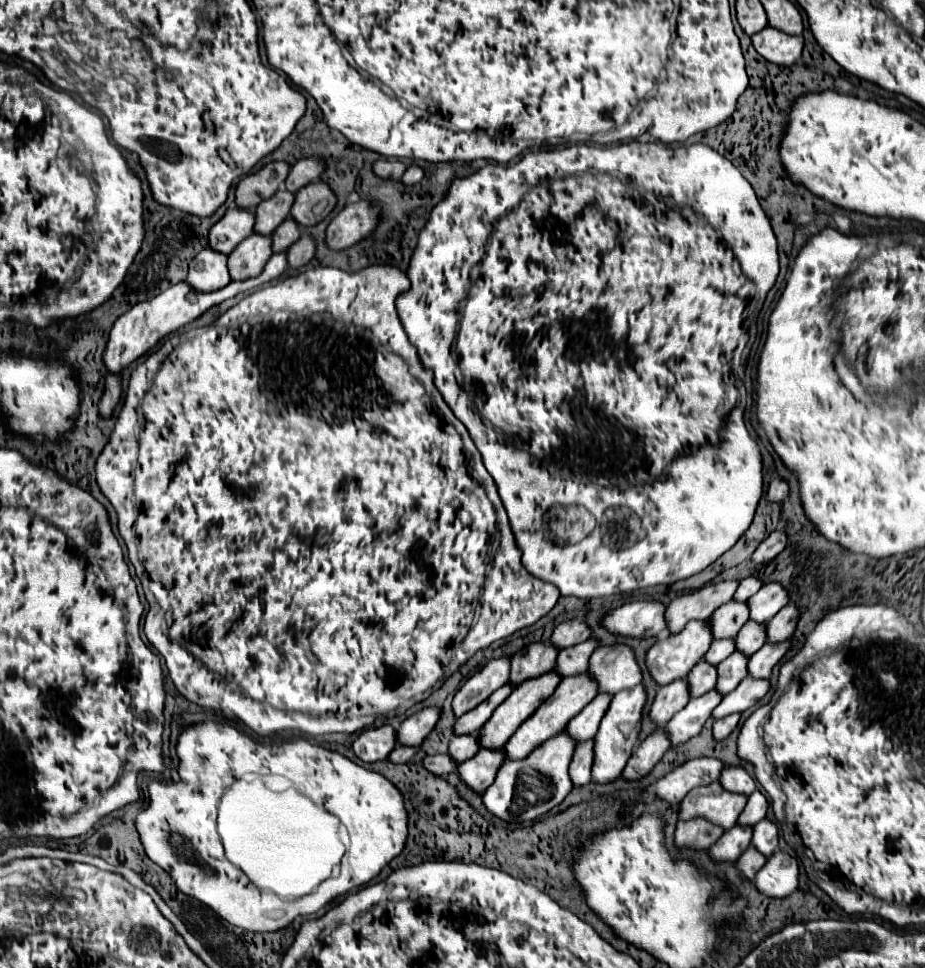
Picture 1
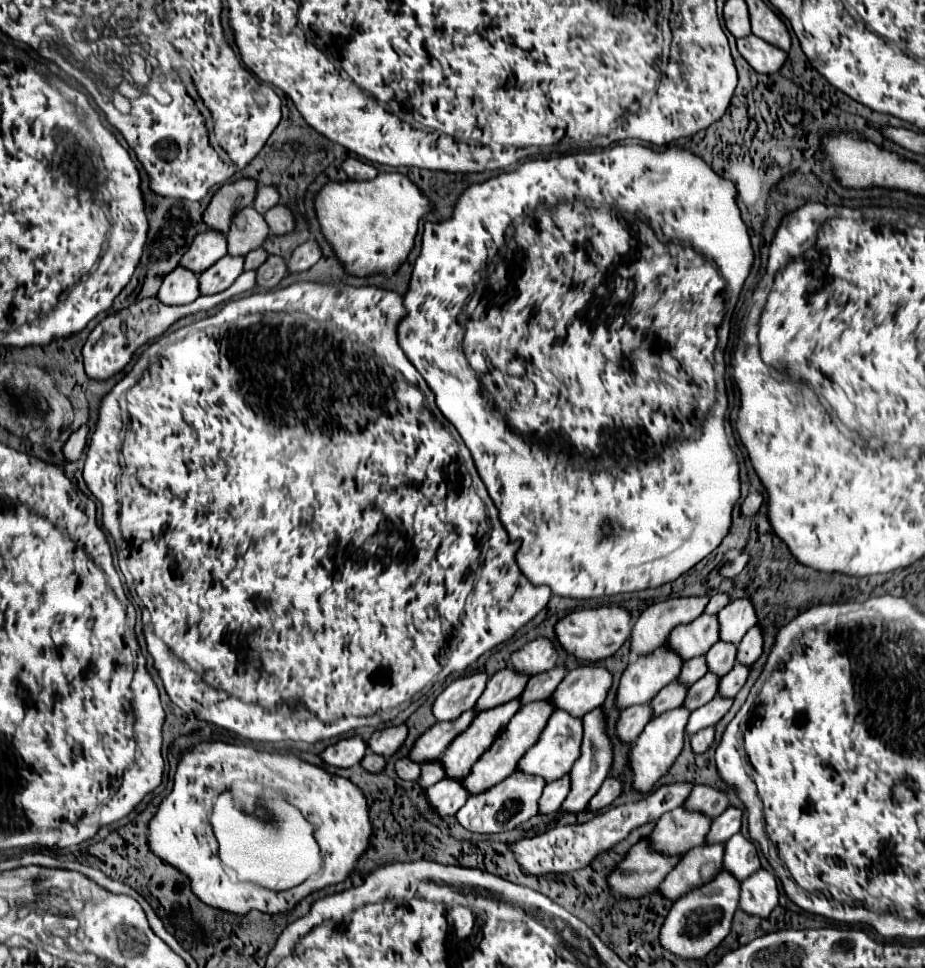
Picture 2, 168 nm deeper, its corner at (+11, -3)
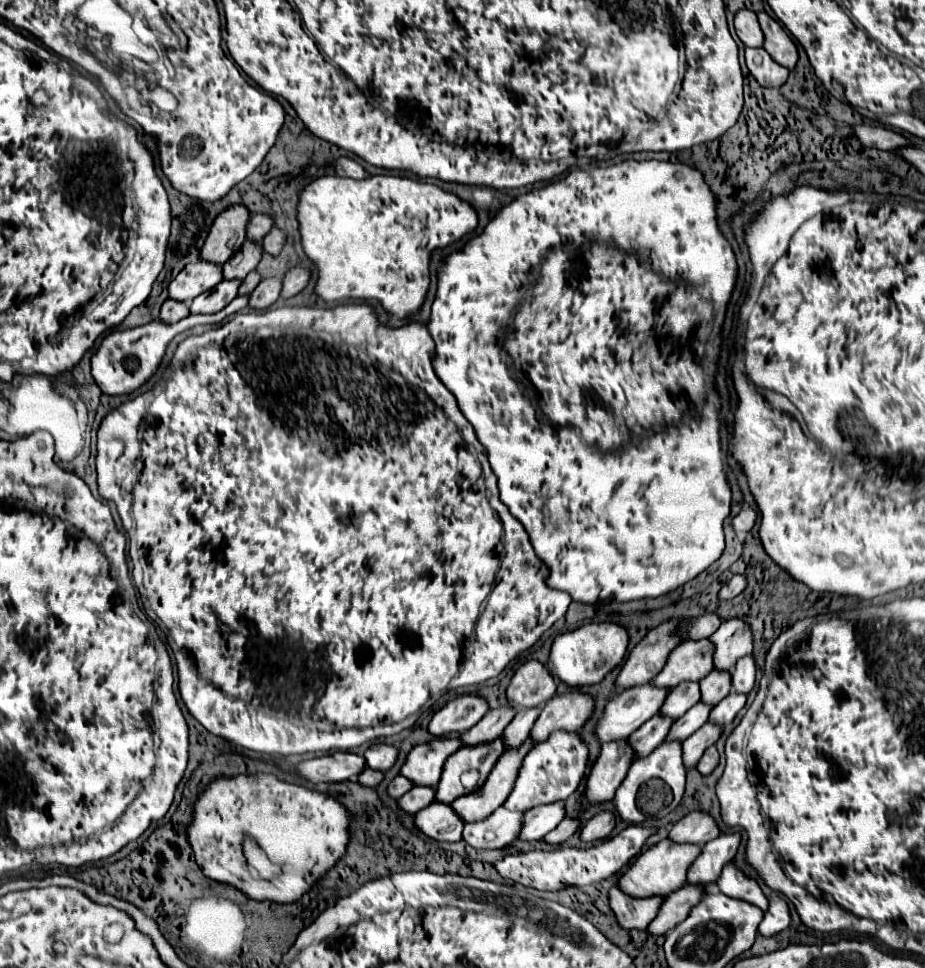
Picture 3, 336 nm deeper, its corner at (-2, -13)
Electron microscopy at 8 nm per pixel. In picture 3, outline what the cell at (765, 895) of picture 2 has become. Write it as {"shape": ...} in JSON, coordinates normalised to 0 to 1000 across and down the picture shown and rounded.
{"shape":[[[836,927],[836,929],[831,929],[831,939],[821,956],[821,964],[825,968],[834,968],[834,966],[840,966],[842,962],[851,960],[853,954],[855,954],[855,947],[853,947],[851,931],[846,927]]]}

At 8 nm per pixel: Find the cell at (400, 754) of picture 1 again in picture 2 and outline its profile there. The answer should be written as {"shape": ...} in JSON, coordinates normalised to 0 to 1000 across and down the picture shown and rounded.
{"shape":[[[396,778],[396,782],[391,784],[391,792],[396,794],[396,796],[400,796],[400,799],[409,799],[409,796],[415,796],[415,792],[417,792],[417,784],[413,782],[413,780],[409,780],[409,778]]]}

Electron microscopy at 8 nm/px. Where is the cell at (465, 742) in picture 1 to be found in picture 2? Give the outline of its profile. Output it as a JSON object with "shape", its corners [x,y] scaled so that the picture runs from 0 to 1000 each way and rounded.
{"shape":[[[458,786],[456,788],[456,801],[454,801],[454,811],[465,813],[480,805],[480,790],[476,786]]]}

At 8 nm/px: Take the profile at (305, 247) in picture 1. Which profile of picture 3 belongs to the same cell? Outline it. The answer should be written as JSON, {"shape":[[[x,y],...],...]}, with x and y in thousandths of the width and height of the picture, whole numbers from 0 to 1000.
{"shape":[[[284,288],[269,305],[269,317],[289,319],[302,309],[302,303],[304,303],[304,288]]]}

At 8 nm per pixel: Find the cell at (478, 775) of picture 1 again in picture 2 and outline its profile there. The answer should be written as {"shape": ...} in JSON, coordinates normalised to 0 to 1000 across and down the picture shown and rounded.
{"shape":[[[480,803],[465,815],[461,815],[465,832],[476,840],[476,842],[493,842],[495,836],[504,830],[508,823],[508,817],[499,811],[495,805]]]}

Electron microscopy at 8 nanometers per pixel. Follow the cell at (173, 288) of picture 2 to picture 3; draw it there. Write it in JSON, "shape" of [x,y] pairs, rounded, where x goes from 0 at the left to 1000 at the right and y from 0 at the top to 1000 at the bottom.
{"shape":[[[181,309],[174,317],[174,325],[172,330],[176,334],[191,334],[196,330],[200,330],[204,325],[204,317],[200,313],[189,313],[187,309]]]}

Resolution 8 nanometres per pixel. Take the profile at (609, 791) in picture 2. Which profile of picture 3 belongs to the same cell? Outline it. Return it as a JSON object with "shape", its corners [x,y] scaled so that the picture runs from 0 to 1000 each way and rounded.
{"shape":[[[652,838],[648,842],[643,842],[630,856],[628,856],[628,869],[630,871],[643,871],[650,869],[654,865],[658,865],[658,861],[663,858],[665,846],[658,838]]]}

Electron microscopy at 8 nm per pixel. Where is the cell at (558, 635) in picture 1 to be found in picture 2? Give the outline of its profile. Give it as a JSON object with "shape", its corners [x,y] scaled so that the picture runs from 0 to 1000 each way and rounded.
{"shape":[[[582,658],[582,660],[573,662],[571,666],[566,666],[562,673],[554,675],[554,679],[551,679],[556,691],[562,695],[569,695],[569,697],[582,697],[586,693],[597,691],[601,687],[601,681],[603,681],[601,666],[590,658]]]}

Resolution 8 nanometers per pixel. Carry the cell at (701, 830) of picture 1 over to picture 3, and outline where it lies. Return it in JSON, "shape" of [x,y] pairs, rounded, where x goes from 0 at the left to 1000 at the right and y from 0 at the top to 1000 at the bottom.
{"shape":[[[661,916],[658,920],[658,935],[667,947],[667,954],[674,960],[697,960],[710,945],[717,929],[715,927],[702,927],[702,929],[680,929],[676,923],[669,920],[669,916]]]}

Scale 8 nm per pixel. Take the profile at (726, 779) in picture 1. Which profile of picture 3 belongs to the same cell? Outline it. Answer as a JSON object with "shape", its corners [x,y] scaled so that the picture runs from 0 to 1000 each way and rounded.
{"shape":[[[749,838],[745,842],[741,842],[736,848],[732,848],[725,858],[723,858],[723,867],[728,871],[747,871],[747,873],[756,873],[760,875],[764,869],[773,867],[777,863],[777,854],[771,848],[769,842],[760,840],[760,838]]]}

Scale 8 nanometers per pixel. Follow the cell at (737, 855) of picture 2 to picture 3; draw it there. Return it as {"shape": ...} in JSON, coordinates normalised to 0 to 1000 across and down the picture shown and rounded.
{"shape":[[[786,892],[782,896],[782,902],[779,902],[775,914],[777,914],[777,918],[779,918],[782,925],[808,931],[808,933],[812,933],[812,935],[829,941],[831,931],[825,925],[825,920],[821,918],[821,914],[814,908],[805,906],[792,892]]]}

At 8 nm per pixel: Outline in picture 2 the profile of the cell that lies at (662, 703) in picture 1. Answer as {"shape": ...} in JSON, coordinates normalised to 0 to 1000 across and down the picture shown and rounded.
{"shape":[[[703,726],[698,728],[683,728],[681,732],[675,732],[670,737],[670,745],[668,745],[668,761],[677,768],[688,765],[690,759],[694,757],[694,753],[701,749],[701,745],[707,741]]]}

